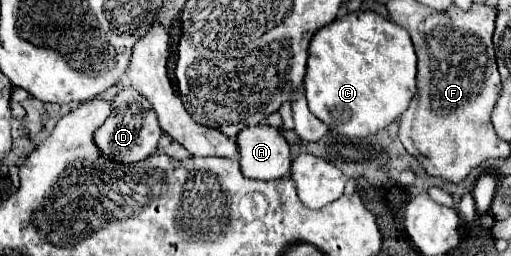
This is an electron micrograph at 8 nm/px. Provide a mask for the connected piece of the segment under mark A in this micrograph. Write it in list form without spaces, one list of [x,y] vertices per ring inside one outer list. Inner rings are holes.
[[[248,126],[238,134],[240,170],[252,180],[276,180],[290,174],[290,146],[272,126]]]

